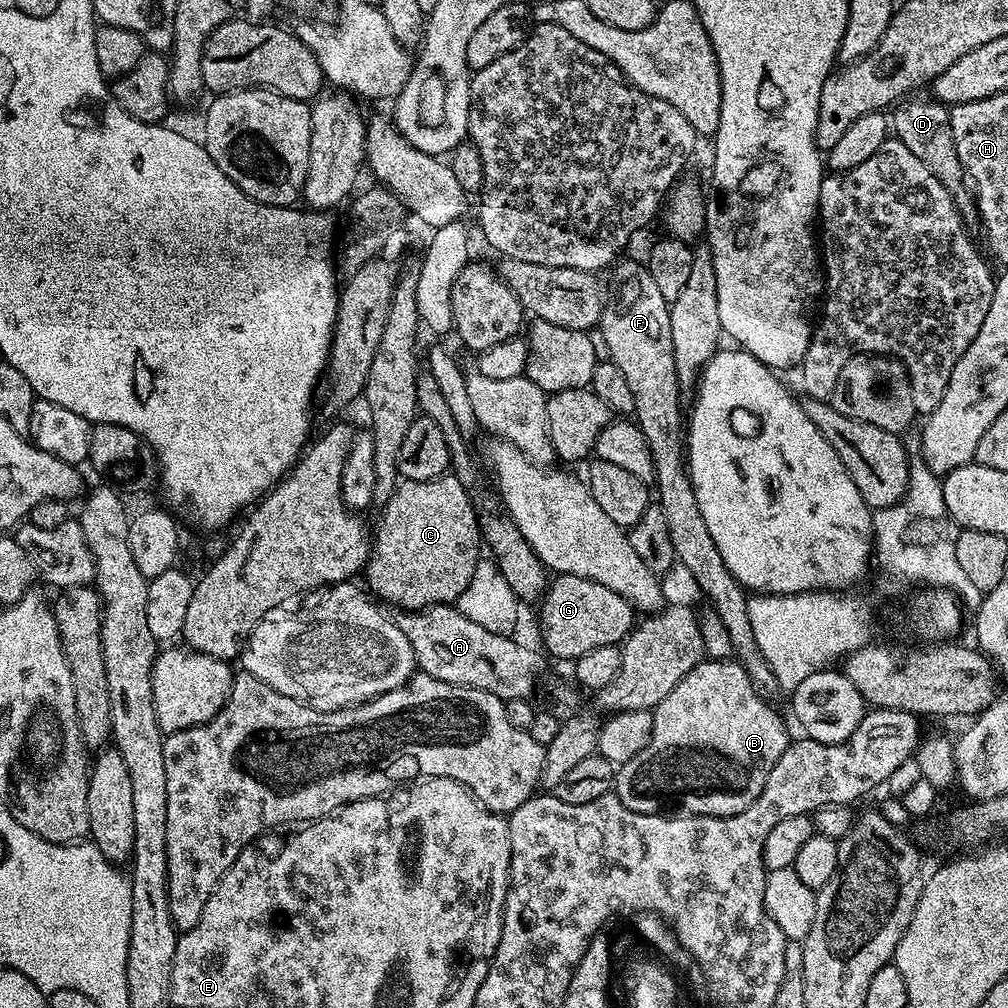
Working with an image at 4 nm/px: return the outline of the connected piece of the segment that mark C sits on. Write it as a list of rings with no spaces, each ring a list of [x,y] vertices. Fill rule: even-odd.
[[[445,474],[439,476],[437,480],[427,480],[426,482],[401,479],[397,483],[396,489],[392,492],[392,497],[382,506],[381,512],[384,513],[380,516],[380,525],[374,528],[374,539],[370,544],[370,555],[366,565],[366,577],[368,576],[367,591],[373,597],[381,596],[382,599],[389,600],[392,604],[397,604],[400,610],[419,610],[428,608],[432,604],[452,604],[459,601],[462,590],[466,590],[466,586],[470,586],[470,578],[474,578],[476,563],[482,559],[482,537],[480,535],[478,512],[472,509],[472,500],[468,496],[471,496],[469,489],[464,488],[462,482],[458,482],[458,478],[451,474]]]

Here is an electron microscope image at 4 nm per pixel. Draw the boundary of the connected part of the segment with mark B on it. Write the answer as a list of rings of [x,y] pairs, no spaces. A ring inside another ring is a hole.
[[[735,659],[701,660],[651,709],[650,742],[638,750],[630,762],[619,765],[614,776],[614,794],[622,806],[647,816],[673,810],[683,810],[690,816],[733,816],[746,810],[746,806],[762,794],[762,786],[766,786],[774,762],[782,758],[790,743],[783,718],[768,704],[771,703],[761,696],[748,671]]]

